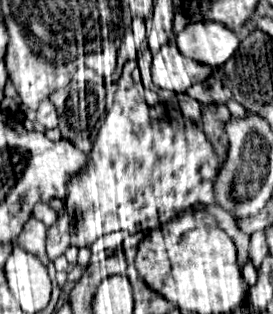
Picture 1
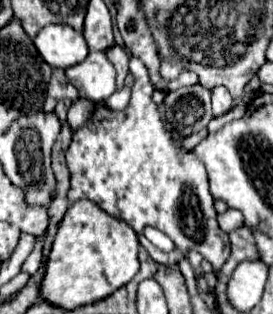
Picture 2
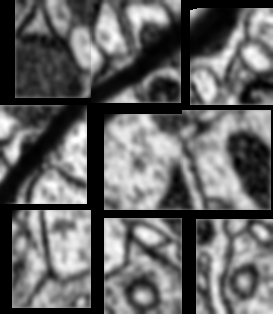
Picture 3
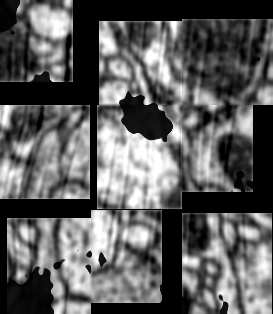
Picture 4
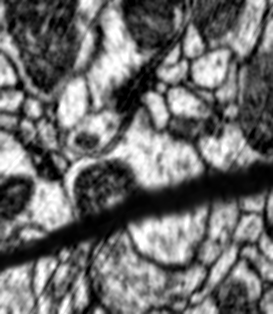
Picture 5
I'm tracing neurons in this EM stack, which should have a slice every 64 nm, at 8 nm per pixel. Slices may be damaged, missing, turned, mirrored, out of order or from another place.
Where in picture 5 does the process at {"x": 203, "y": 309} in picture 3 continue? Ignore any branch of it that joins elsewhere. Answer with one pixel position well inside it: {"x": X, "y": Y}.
{"x": 83, "y": 292}

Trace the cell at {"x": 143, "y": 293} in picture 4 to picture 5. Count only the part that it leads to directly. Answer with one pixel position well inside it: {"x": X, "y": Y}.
{"x": 121, "y": 277}

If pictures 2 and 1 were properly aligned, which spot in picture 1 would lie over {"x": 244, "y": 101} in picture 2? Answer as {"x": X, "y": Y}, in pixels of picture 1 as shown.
{"x": 21, "y": 116}

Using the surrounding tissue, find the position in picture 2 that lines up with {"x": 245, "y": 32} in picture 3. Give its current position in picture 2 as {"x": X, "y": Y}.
{"x": 262, "y": 57}

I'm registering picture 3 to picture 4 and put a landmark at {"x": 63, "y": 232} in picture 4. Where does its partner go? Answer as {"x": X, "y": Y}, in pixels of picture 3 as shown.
{"x": 34, "y": 197}

